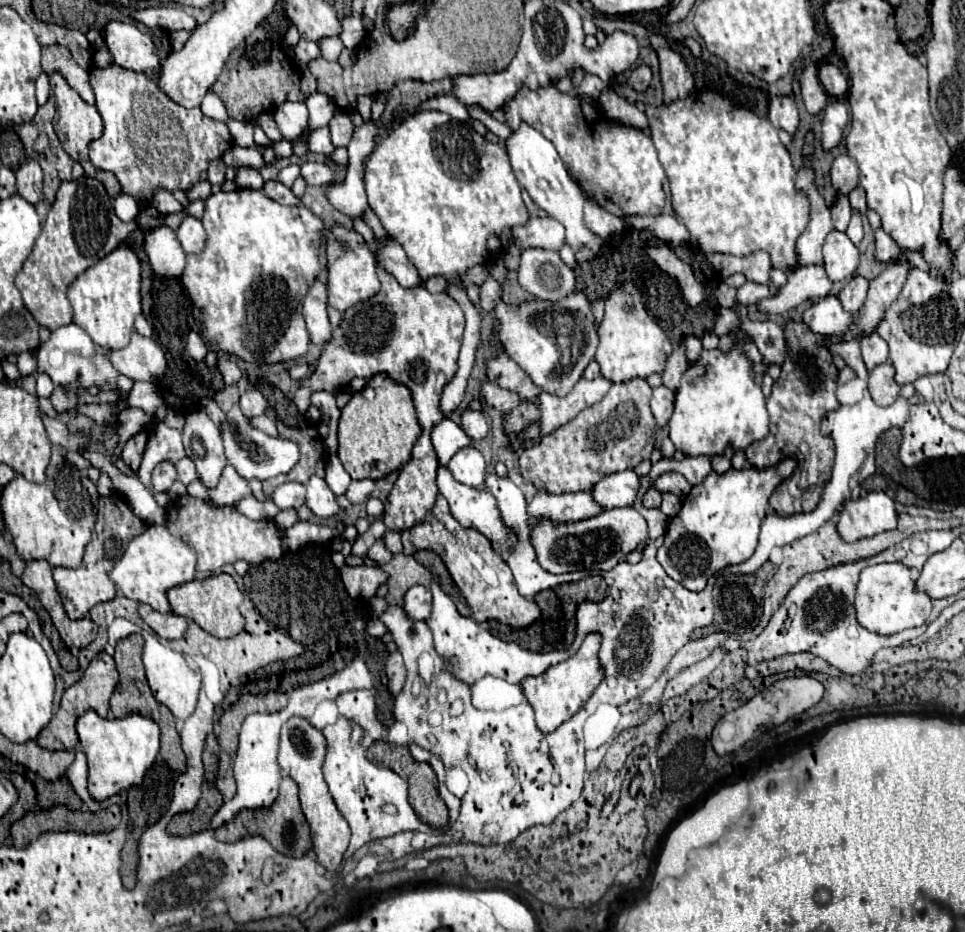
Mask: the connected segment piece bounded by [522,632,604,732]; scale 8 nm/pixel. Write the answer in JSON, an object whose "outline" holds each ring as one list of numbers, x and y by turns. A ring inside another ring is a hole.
{"outline":[[588,634,580,646,580,650,570,656,568,660,550,666,544,674,536,676,536,678,524,678,522,688,524,694,528,698,528,702,532,704,534,712,536,712,536,726,542,732,552,732,556,730,564,720,568,720,570,716,574,716,580,706,592,696,594,688,600,684,600,680,604,678,604,668,600,666,600,658,598,658,598,650,600,650,600,634]]}

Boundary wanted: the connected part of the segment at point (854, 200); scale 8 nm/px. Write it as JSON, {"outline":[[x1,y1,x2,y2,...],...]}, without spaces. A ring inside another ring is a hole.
{"outline":[[856,186,850,194,848,194,848,200,850,200,850,206,852,210,858,210,858,212,864,212,866,210,866,194,860,186]]}

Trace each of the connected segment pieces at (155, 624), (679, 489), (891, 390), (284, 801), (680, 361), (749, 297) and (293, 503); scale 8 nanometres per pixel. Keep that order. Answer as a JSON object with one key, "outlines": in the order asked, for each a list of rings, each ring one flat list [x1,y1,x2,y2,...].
{"outlines":[[[138,604,138,614,142,616,142,620,162,638,174,640,180,638,186,632,188,620,170,612,170,614,160,614,158,610,150,608,148,604]],[[664,472,664,474,660,474,654,480,654,488,658,492,662,492,662,494,664,492,672,492,672,494,684,498,690,492,692,486,686,482,686,478,682,474,678,474,678,472]],[[884,362,868,372,868,390,876,404,888,406,896,400,900,386,894,380,894,366,890,362]],[[284,776,282,784,280,784,280,794,276,798,276,802,268,808,260,808,260,810,242,810,240,814,234,816,234,820,222,824,220,828,216,828,216,838,222,842,234,842,240,840,246,834,260,834,264,836,280,854,284,856,294,856,300,858,306,852,310,852,312,848,312,838,310,838,310,826,302,814,300,808,300,800,298,800,298,784,290,778]],[[680,346,672,352,672,356,666,362,666,368,662,372,664,386,670,388,670,390,676,390,680,386,680,378,682,378,686,368,688,368,688,362,686,362,686,356,684,356,684,348]],[[746,282,742,288,738,288,738,296,736,300,740,300,742,304,756,304,758,300,763,298,774,297,779,291,770,290,768,285,754,284,754,282]],[[284,482,274,490,274,504,284,510,284,508,300,508,304,504,304,490,306,486,300,482]]]}

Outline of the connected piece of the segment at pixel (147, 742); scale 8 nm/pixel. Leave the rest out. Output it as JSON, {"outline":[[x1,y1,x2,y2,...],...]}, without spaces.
{"outline":[[88,710,76,720,76,730,88,758,88,792,96,800,106,800,124,788,138,786,160,748,158,724,138,712,124,718,102,718,94,710]]}

